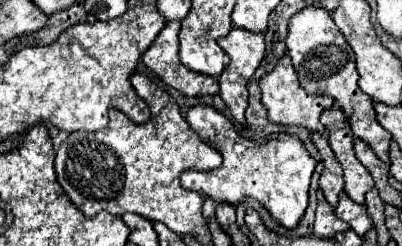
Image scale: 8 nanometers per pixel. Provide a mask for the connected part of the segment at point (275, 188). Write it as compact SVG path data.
M193 105L187 111L187 121L205 143L213 145L223 155L223 163L213 171L186 170L180 176L185 189L199 191L217 203L239 203L247 197L259 199L267 211L287 229L293 229L303 217L309 203L309 181L317 161L309 155L305 145L293 135L267 135L263 139L245 139L235 125L211 105Z

